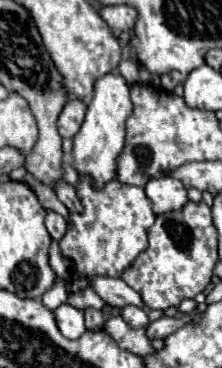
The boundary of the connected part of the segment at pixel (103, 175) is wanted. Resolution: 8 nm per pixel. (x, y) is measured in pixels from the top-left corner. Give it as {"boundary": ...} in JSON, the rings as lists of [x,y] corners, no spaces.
{"boundary":[[[106,74],[104,78],[96,80],[94,96],[88,104],[88,112],[84,118],[82,128],[74,136],[74,168],[78,174],[86,174],[92,178],[92,186],[102,190],[110,180],[116,178],[116,160],[124,148],[124,122],[132,114],[130,102],[130,86],[122,76]]]}

